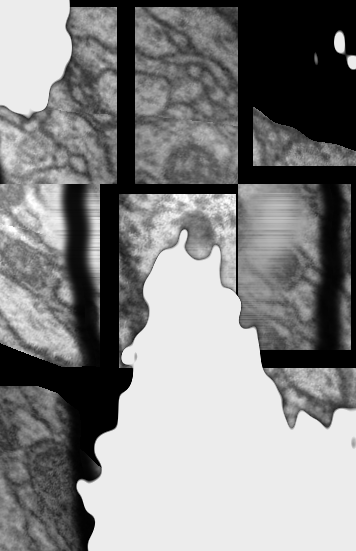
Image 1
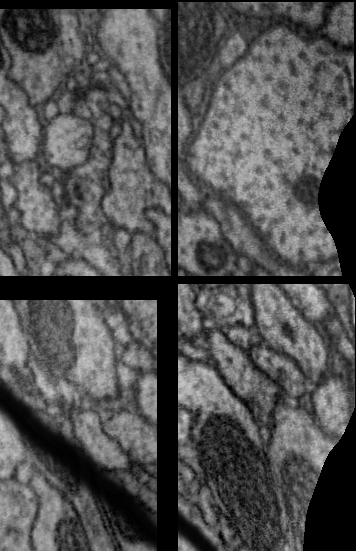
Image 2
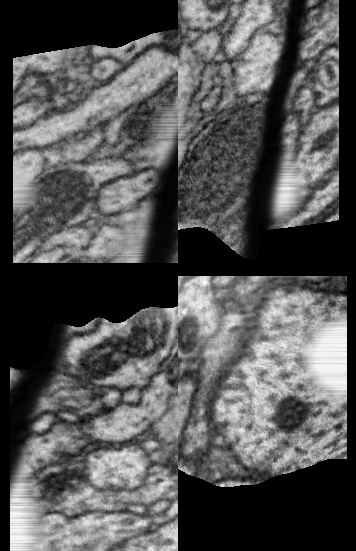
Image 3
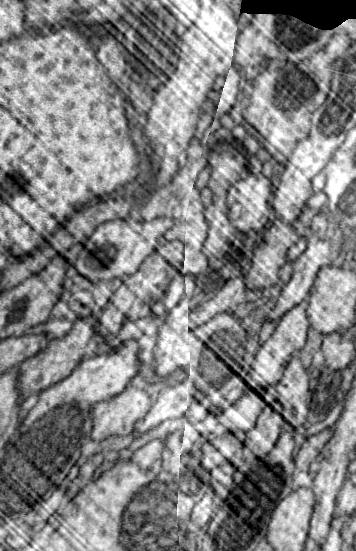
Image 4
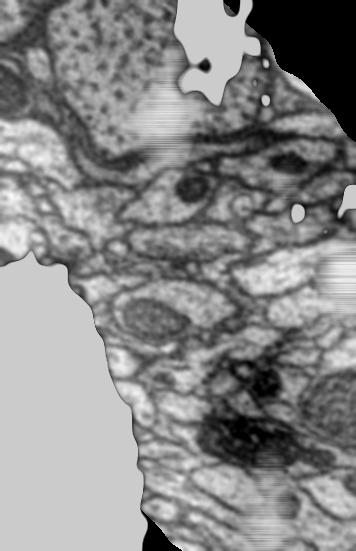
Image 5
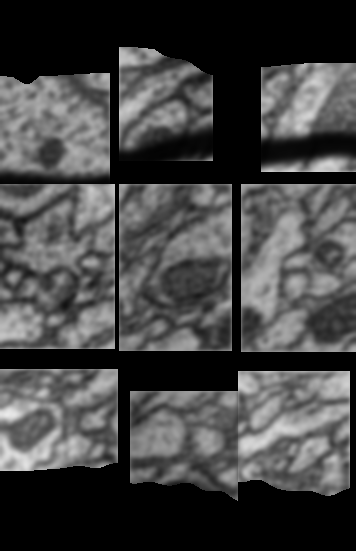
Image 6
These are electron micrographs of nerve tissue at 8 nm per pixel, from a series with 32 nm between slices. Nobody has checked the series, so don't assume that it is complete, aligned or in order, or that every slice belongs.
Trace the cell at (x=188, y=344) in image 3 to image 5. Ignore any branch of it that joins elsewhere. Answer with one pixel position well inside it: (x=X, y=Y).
(x=177, y=196)

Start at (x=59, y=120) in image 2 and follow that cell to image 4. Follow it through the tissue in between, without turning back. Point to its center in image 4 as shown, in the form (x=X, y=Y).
(x=247, y=201)

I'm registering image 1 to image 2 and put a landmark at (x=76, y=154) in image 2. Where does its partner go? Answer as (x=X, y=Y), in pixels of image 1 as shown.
(x=110, y=80)

